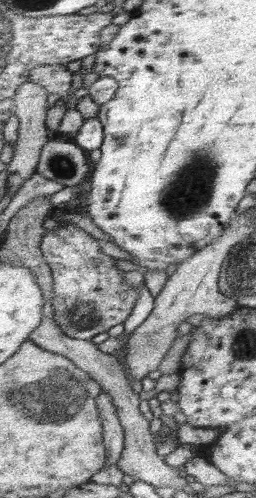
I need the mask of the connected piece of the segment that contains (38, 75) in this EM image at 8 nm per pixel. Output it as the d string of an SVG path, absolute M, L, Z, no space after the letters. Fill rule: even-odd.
M49 65L35 68L30 81L44 86L49 94L59 95L62 101L61 105L65 105L63 101L67 100L67 94L71 92L74 76L75 74L69 72L67 66Z

